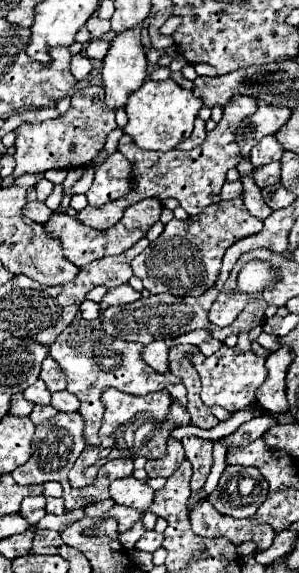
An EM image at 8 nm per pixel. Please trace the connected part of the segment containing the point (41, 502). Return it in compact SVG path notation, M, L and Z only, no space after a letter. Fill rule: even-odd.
M27 496L19 512L31 526L35 526L45 516L45 496Z

